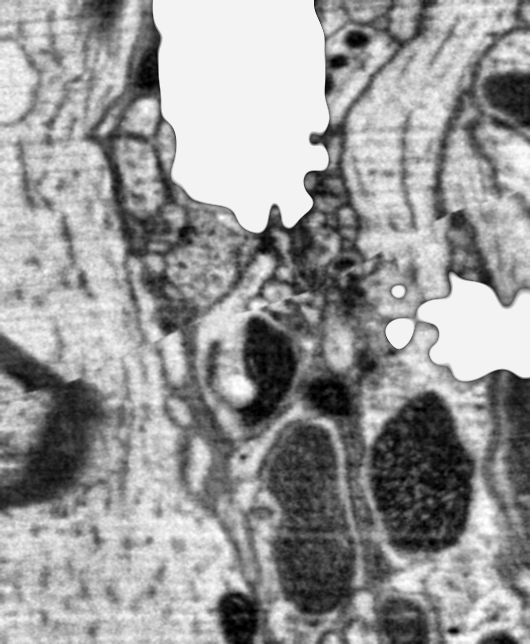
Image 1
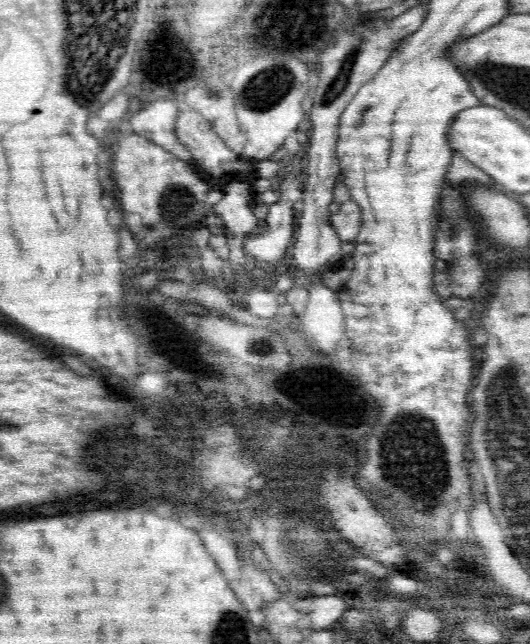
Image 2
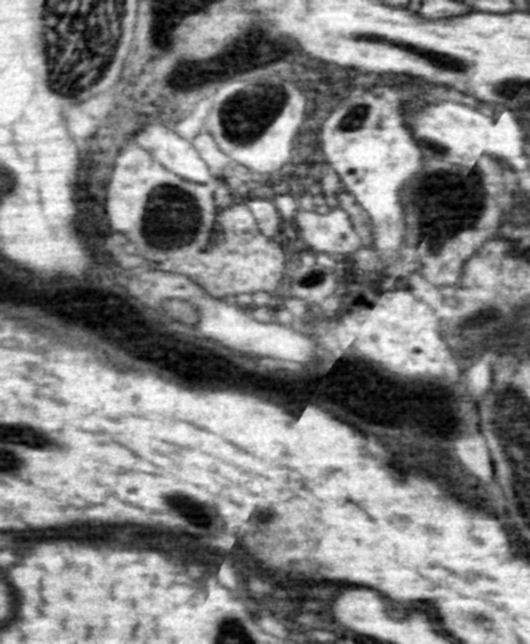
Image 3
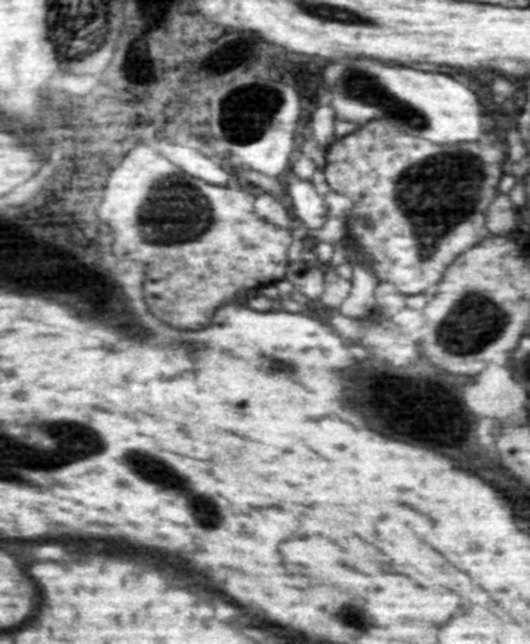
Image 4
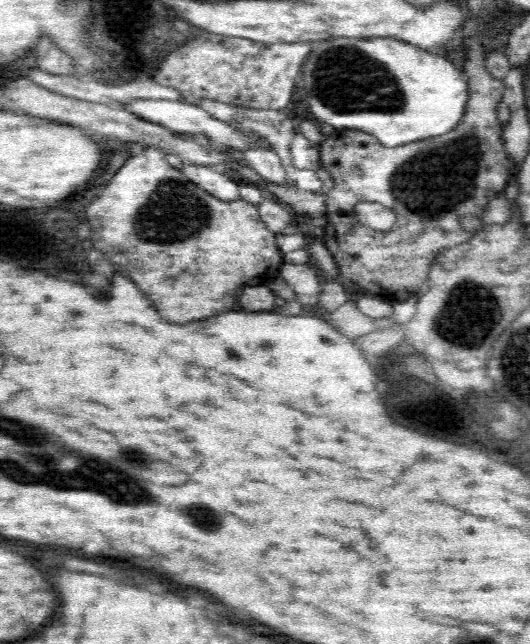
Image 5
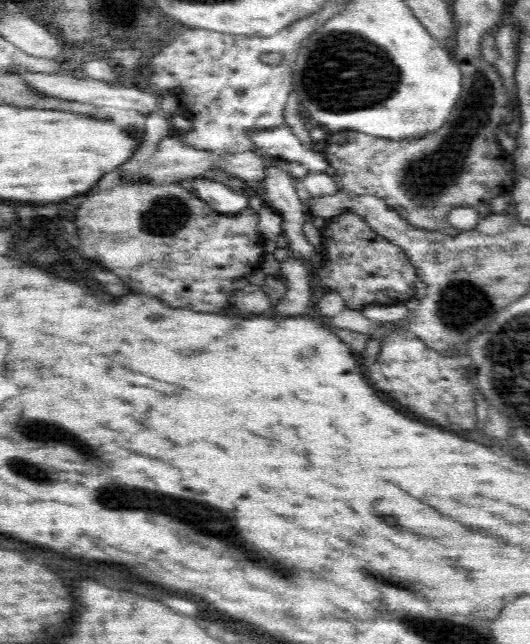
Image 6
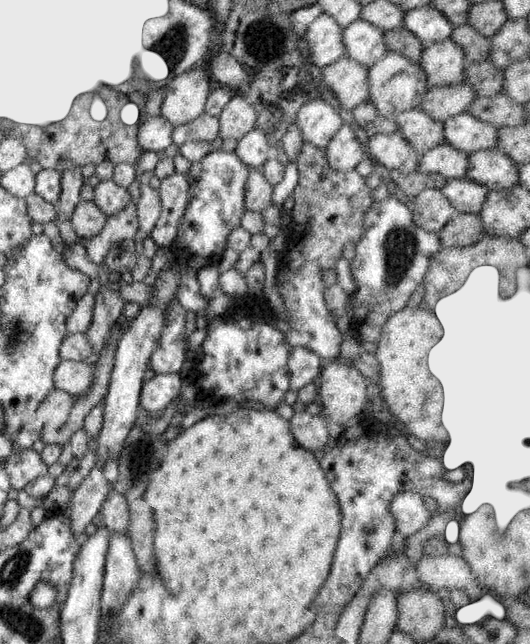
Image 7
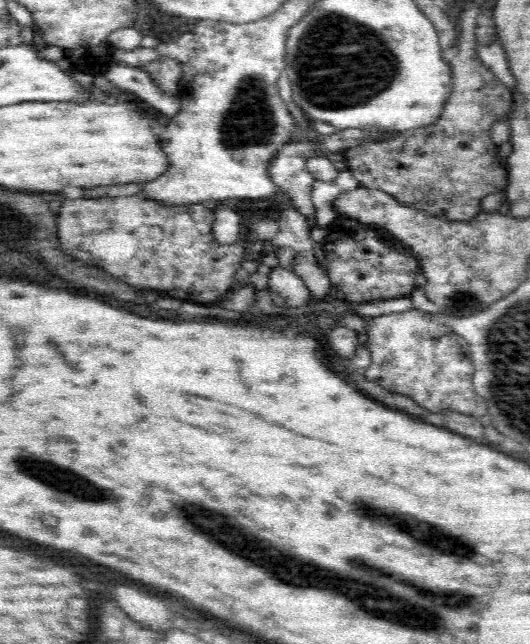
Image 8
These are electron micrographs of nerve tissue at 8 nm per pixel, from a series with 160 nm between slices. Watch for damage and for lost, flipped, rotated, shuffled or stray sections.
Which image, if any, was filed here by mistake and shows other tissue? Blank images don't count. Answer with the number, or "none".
7

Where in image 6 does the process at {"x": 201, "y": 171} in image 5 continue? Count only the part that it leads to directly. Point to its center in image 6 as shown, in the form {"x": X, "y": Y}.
{"x": 222, "y": 200}

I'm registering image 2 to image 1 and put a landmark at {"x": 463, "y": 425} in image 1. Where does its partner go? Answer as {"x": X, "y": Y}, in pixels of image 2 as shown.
{"x": 456, "y": 428}

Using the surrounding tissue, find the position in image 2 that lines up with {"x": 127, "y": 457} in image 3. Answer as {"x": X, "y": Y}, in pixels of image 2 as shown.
{"x": 132, "y": 449}

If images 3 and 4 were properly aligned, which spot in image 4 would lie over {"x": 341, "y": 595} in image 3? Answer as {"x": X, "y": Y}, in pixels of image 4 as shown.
{"x": 336, "y": 603}

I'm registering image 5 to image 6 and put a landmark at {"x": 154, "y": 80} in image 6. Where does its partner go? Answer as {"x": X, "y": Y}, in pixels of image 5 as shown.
{"x": 154, "y": 80}

